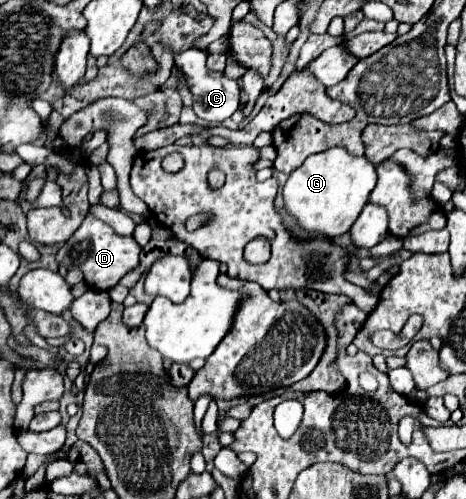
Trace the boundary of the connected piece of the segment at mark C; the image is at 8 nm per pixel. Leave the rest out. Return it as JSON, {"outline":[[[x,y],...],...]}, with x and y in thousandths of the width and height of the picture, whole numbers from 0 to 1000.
{"outline":[[[421,96],[376,110],[376,130],[388,134],[393,146],[401,150],[401,162],[406,162],[406,174],[410,174],[410,186],[418,198],[418,206],[414,206],[418,230],[444,246],[474,246],[474,242],[491,238],[513,214],[513,166],[487,158],[479,146],[448,142],[440,122],[444,122],[444,106]]]}

